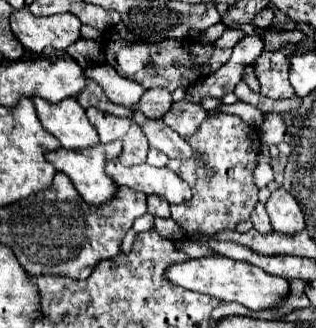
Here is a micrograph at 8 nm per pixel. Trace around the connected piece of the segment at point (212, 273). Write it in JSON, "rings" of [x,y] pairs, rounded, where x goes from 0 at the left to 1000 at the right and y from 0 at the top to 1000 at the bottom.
{"rings":[[[712,780],[604,787],[604,793],[535,811],[522,835],[541,860],[554,860],[560,872],[573,872],[585,884],[636,890],[636,896],[674,902],[687,915],[737,915],[737,921],[756,921],[807,951],[864,939],[877,921],[889,921],[915,896],[908,854],[896,854],[883,841],[858,841],[788,799],[756,799],[756,793],[731,793]]]}

